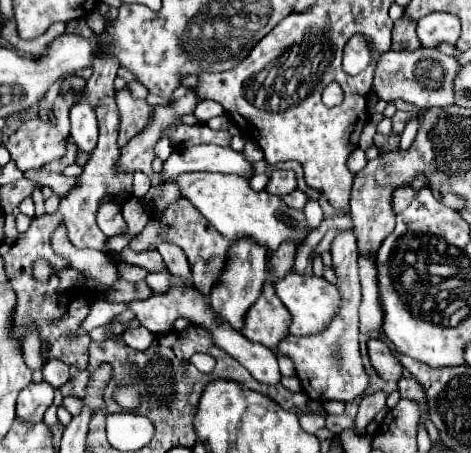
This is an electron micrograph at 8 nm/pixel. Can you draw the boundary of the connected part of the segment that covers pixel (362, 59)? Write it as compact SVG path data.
M362 34L350 38L350 42L346 42L344 46L344 72L346 74L358 74L364 68L368 68L368 64L372 64L372 56L374 50L370 46L370 42L366 42L366 38L362 38Z

